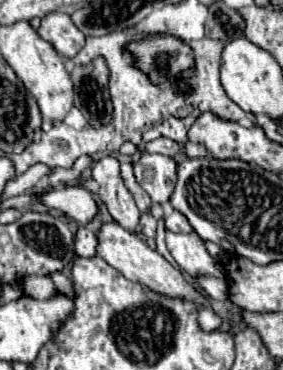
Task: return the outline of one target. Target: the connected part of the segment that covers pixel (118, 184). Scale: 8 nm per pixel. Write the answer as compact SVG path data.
M104 156L102 160L98 160L98 162L94 164L94 168L92 168L92 178L100 184L98 196L100 196L100 200L106 204L106 208L108 208L110 216L112 216L112 218L114 218L114 220L124 228L124 230L128 230L128 232L132 232L132 234L138 234L140 210L136 208L134 198L130 196L130 192L128 192L128 190L126 190L126 186L122 184L122 178L120 178L118 168L120 168L120 164L118 164L118 160L116 160L116 158L112 158L112 156Z

